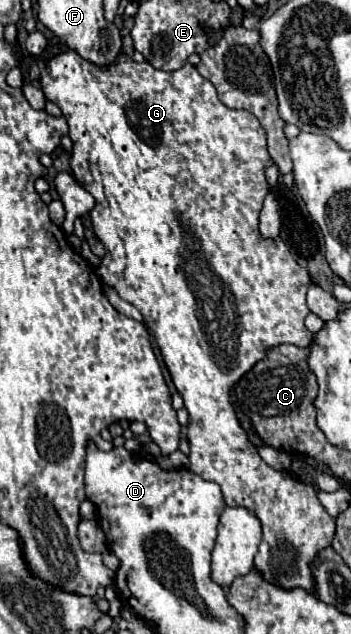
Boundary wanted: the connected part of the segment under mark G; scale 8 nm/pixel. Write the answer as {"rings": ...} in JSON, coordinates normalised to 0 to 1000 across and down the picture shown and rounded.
{"rings":[[[174,82],[145,98],[134,98],[131,106],[114,115],[114,134],[123,148],[134,158],[157,161],[179,183],[191,186],[197,196],[197,218],[208,221],[208,240],[197,249],[202,268],[214,284],[271,312],[271,325],[254,334],[259,350],[265,350],[265,366],[271,372],[293,382],[305,404],[293,404],[288,420],[282,420],[282,435],[293,438],[299,448],[322,451],[333,464],[373,476],[402,495],[407,508],[419,511],[425,524],[442,530],[442,539],[459,552],[464,571],[487,590],[487,599],[516,621],[527,634],[527,647],[538,650],[538,669],[533,669],[533,694],[544,703],[538,726],[544,726],[544,744],[578,751],[584,757],[607,757],[630,767],[641,795],[658,801],[692,798],[704,801],[721,814],[738,817],[749,830],[749,849],[738,858],[738,871],[726,877],[726,899],[766,918],[795,927],[863,927],[869,934],[897,937],[897,905],[892,905],[892,886],[903,883],[909,871],[920,864],[937,864],[954,845],[954,817],[932,811],[932,804],[915,798],[903,785],[903,773],[886,763],[840,757],[829,748],[812,741],[783,741],[772,738],[732,713],[732,707],[715,700],[704,691],[704,681],[681,669],[664,637],[658,637],[658,612],[738,571],[749,562],[761,562],[761,552],[772,546],[801,546],[801,543],[835,543],[835,546],[880,546],[892,539],[892,527],[869,517],[863,505],[880,495],[875,486],[875,454],[897,448],[897,438],[886,429],[858,423],[823,401],[823,391],[812,382],[772,382],[755,379],[738,366],[738,334],[744,322],[766,303],[761,284],[755,284],[755,265],[778,259],[778,252],[761,243],[761,224],[755,224],[755,205],[738,196],[738,189],[704,177],[704,174],[658,174],[635,167],[618,155],[618,145],[595,126],[584,126],[556,104],[527,101],[521,107],[499,114],[464,114],[442,110],[425,98],[390,101],[368,88],[345,85],[333,104],[316,104],[305,110],[288,110],[254,98],[242,98],[225,85],[214,82]]]}

